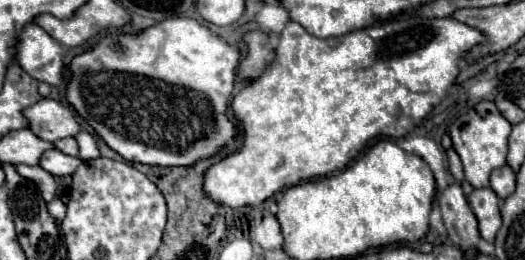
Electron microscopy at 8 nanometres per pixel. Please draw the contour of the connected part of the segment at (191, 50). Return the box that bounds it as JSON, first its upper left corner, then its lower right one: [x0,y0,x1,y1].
[66,17,238,167]

